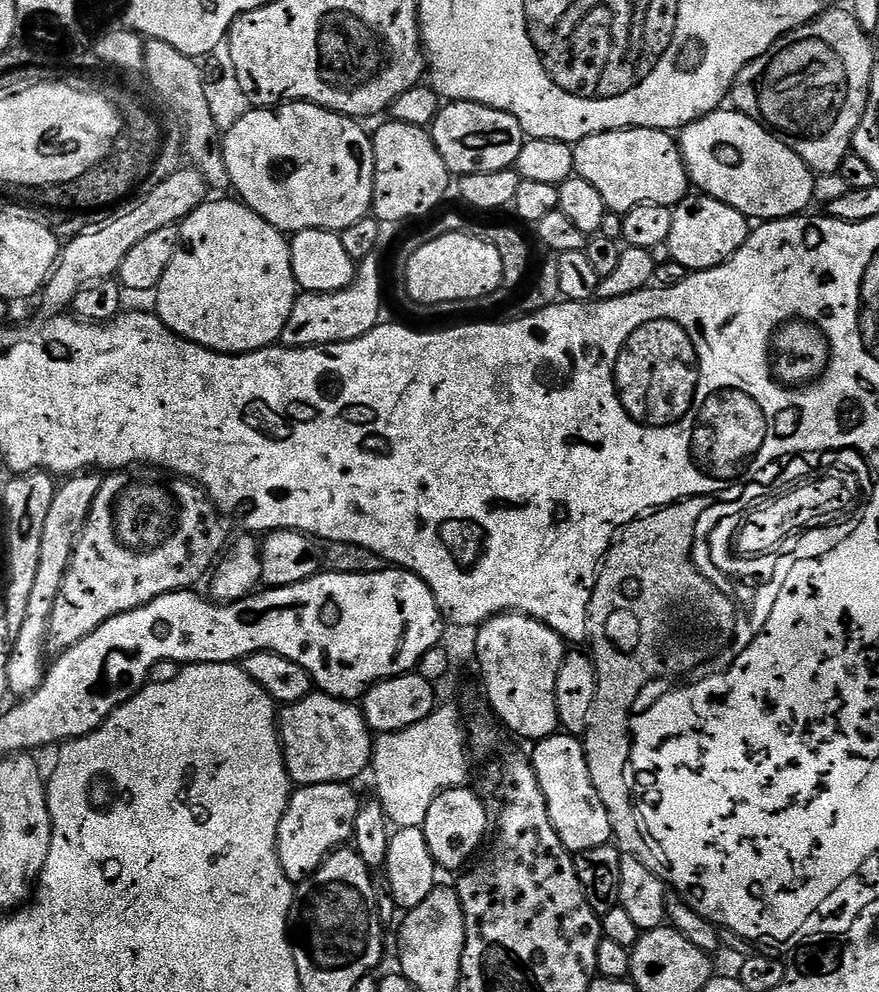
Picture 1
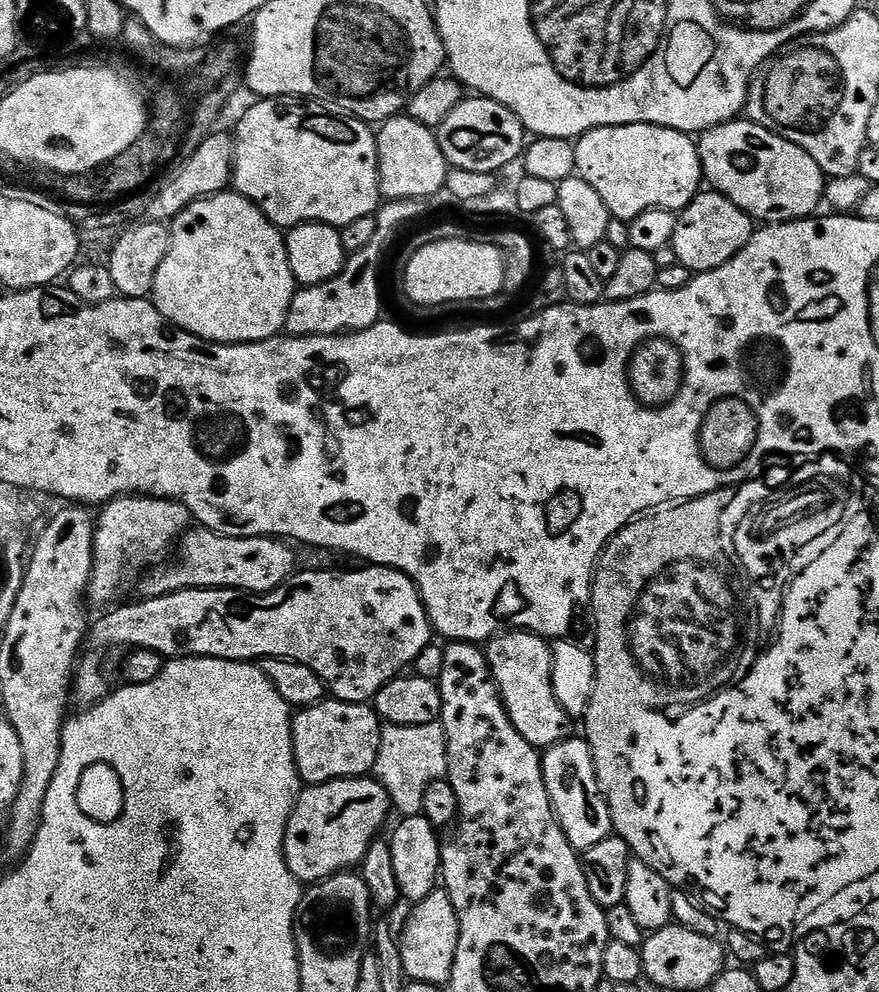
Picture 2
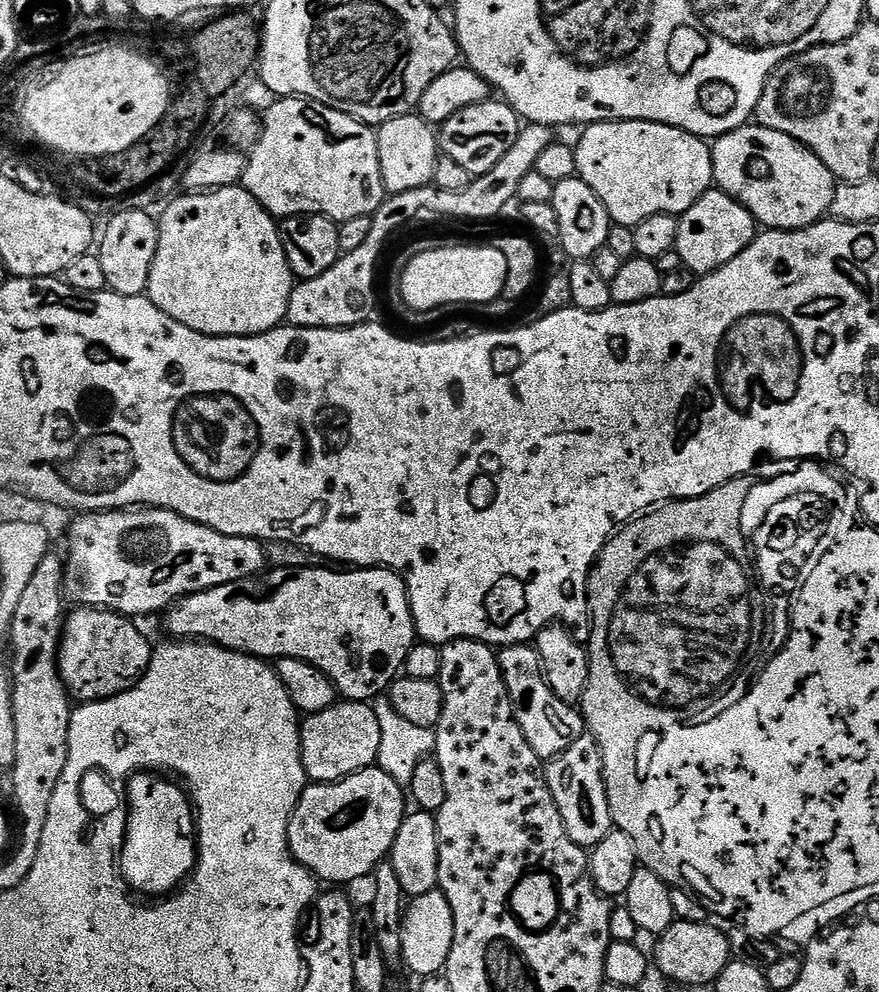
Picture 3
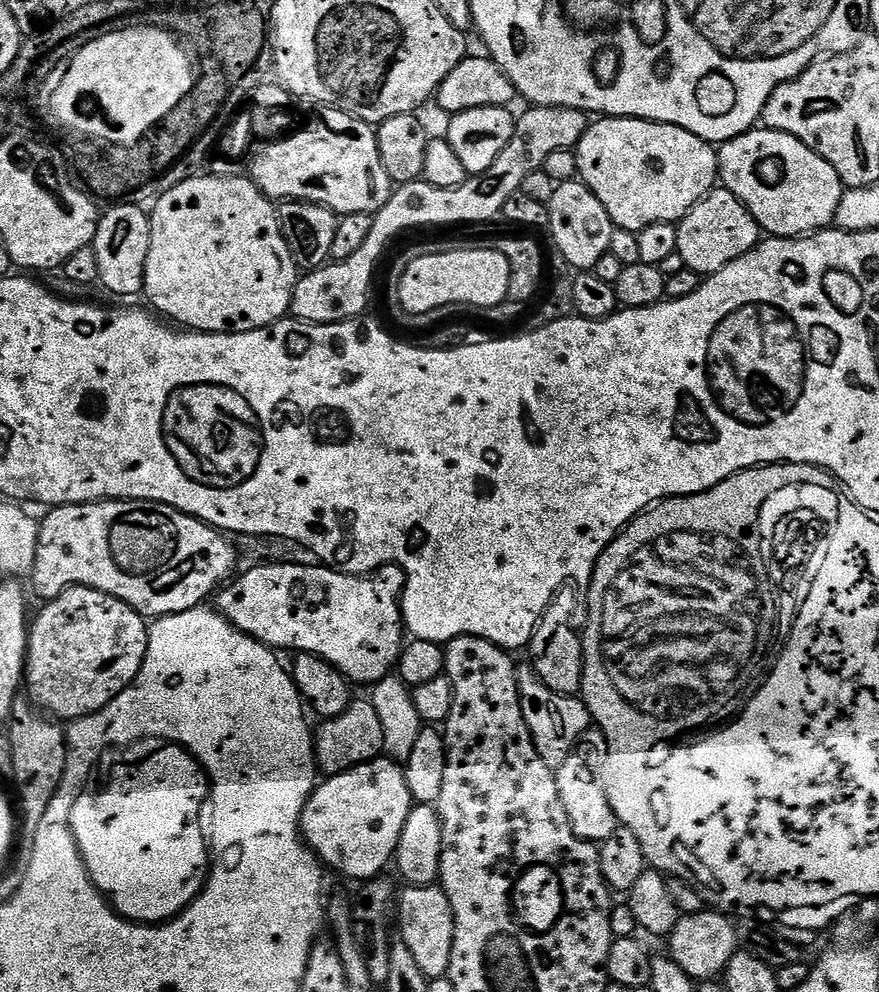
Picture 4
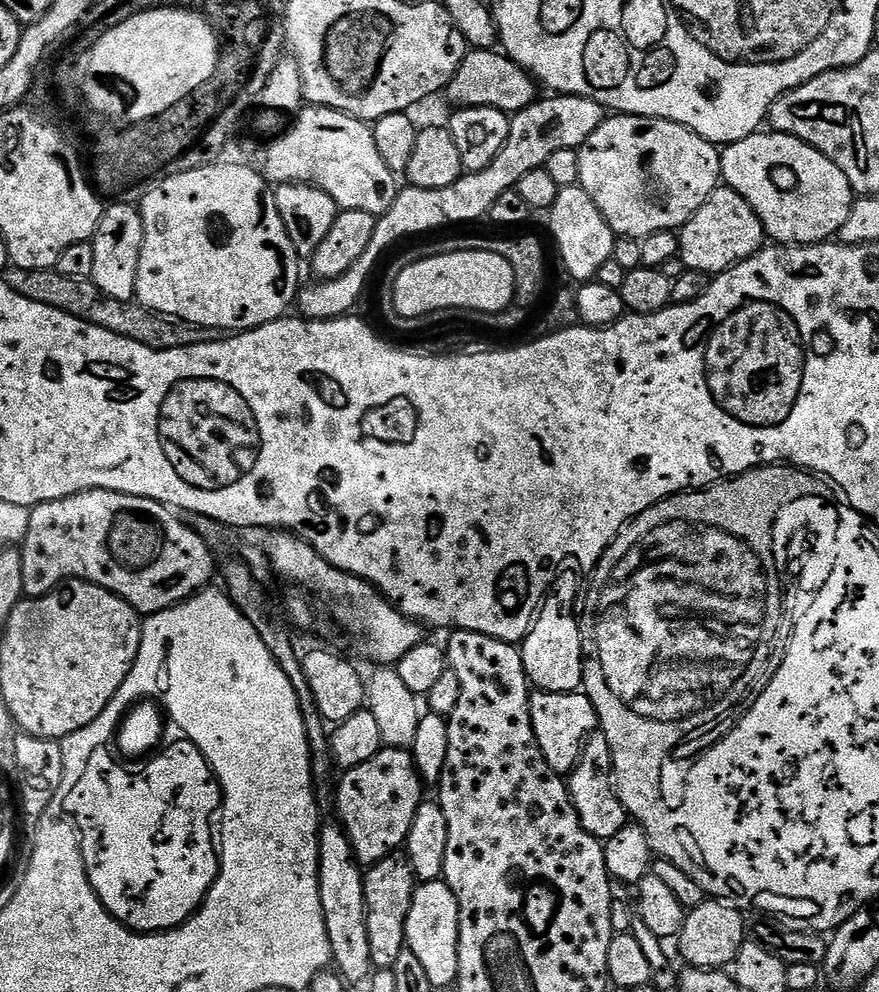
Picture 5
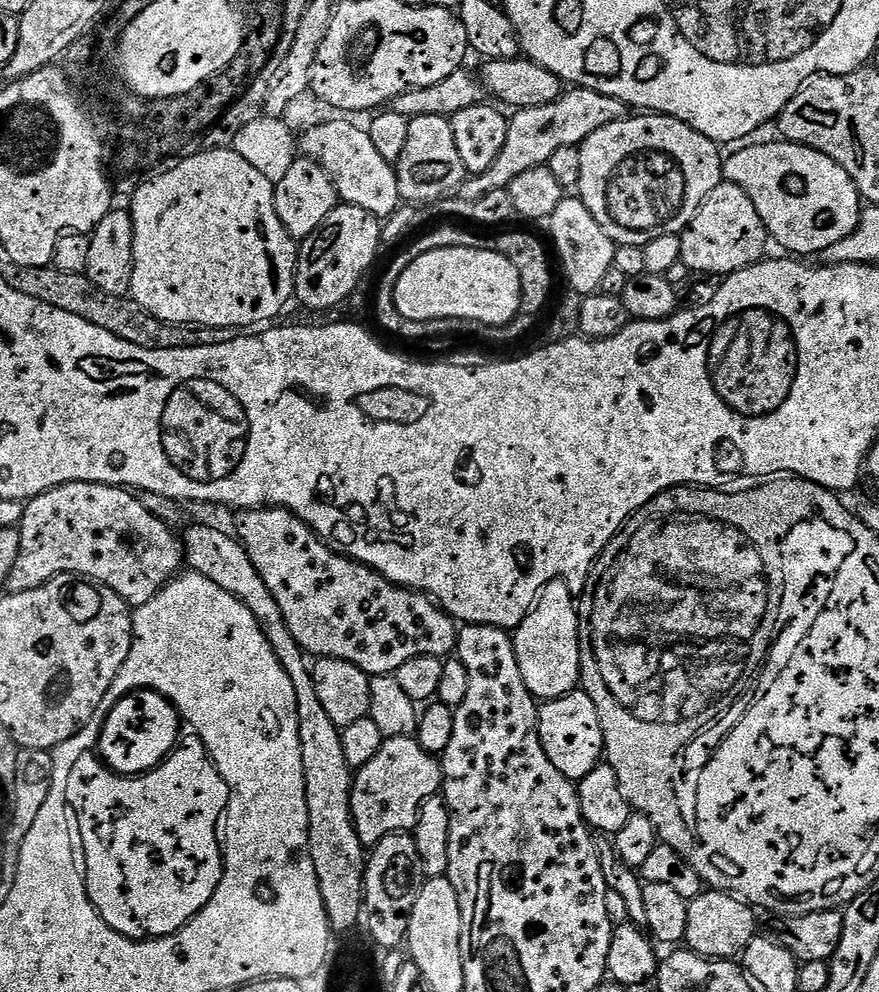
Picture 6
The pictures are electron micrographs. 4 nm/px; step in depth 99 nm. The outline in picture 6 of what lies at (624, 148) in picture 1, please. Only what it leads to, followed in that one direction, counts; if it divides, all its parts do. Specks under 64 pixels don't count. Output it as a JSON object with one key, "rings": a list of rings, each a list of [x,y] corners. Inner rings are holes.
{"rings":[[[632,114],[627,118],[614,122],[610,126],[602,126],[602,130],[594,130],[590,138],[586,138],[583,144],[579,145],[582,154],[582,178],[578,185],[578,199],[594,214],[594,222],[606,230],[606,234],[616,245],[638,246],[643,248],[645,244],[654,242],[654,238],[662,238],[662,234],[680,234],[687,228],[688,223],[694,218],[694,214],[706,202],[710,193],[722,183],[724,175],[724,160],[720,156],[721,149],[710,138],[698,134],[690,126],[682,121],[676,120],[673,116],[662,116],[659,114]]]}

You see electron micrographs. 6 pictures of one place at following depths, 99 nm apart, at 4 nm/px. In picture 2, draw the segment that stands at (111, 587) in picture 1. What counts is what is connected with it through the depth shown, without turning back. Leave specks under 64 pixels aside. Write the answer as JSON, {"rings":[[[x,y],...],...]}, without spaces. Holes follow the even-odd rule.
{"rings":[[[129,494],[119,496],[117,500],[110,500],[99,509],[98,519],[95,521],[96,537],[92,551],[92,577],[88,583],[87,599],[96,604],[111,605],[123,584],[128,584],[139,572],[147,570],[151,564],[164,560],[168,551],[177,547],[178,541],[189,531],[190,514],[186,506],[176,500],[163,500],[161,496],[141,496]]]}

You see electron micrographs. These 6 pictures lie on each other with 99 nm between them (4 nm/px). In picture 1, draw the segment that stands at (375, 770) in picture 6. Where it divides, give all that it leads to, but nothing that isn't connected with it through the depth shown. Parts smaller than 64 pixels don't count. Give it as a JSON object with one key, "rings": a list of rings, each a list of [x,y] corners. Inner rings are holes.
{"rings":[[[310,784],[293,791],[278,826],[278,858],[286,878],[293,882],[307,880],[320,869],[333,851],[347,845],[352,838],[358,818],[361,797],[356,797],[355,787],[348,784]]]}

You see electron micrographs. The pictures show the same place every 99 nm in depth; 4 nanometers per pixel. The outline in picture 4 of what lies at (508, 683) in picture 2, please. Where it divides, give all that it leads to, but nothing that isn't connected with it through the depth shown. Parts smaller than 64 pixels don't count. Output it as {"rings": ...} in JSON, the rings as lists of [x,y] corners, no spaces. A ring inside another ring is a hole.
{"rings":[[[521,667],[516,681],[520,687],[522,714],[526,718],[526,726],[532,735],[534,746],[540,757],[555,770],[562,762],[566,762],[578,738],[582,738],[582,734],[590,727],[588,708],[584,705],[583,699],[550,691],[531,667]]]}

